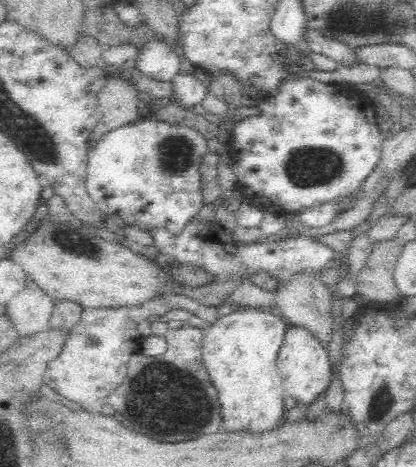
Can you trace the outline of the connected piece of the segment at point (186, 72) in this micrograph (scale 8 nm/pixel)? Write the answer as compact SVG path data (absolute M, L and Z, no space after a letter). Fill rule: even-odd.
M186 68L173 79L173 86L172 101L188 109L198 103L202 104L204 99L211 95L208 84L195 78L190 69Z

